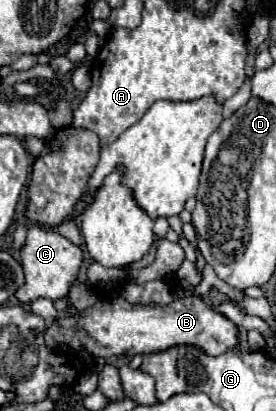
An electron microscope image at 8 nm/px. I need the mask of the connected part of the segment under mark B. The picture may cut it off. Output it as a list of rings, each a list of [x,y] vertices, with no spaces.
[[[122,296],[112,300],[98,300],[92,308],[78,312],[76,316],[58,318],[46,328],[46,344],[50,348],[86,348],[92,356],[136,356],[162,352],[172,346],[196,346],[208,356],[220,356],[240,346],[238,326],[224,314],[212,308],[210,302],[200,296],[176,298],[166,306],[158,304],[130,304]]]

